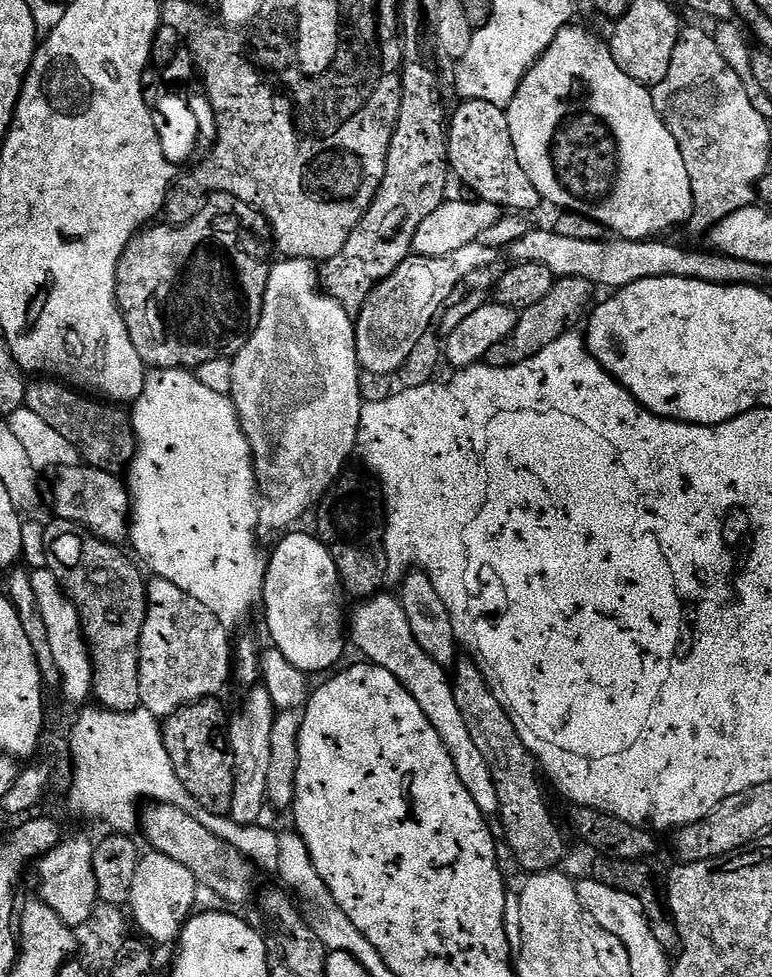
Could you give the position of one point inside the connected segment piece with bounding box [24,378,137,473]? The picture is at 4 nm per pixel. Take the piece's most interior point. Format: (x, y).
(102, 432)

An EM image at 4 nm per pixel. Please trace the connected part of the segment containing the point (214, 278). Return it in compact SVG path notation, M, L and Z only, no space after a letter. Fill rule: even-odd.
M202 211L193 218L188 224L177 224L175 226L164 222L161 223L161 228L152 228L156 226L148 226L143 230L136 233L136 237L129 242L122 258L120 259L120 266L118 268L118 274L116 275L116 300L120 303L120 311L124 314L124 321L128 326L128 332L131 334L132 340L135 342L136 349L138 350L142 359L144 359L145 365L151 366L152 368L187 368L189 370L199 369L200 365L210 362L214 358L219 356L228 358L233 354L242 351L246 346L246 342L252 336L253 330L258 326L258 322L262 318L262 306L264 305L264 299L266 298L266 284L262 284L260 280L252 280L250 272L254 268L256 272L256 264L250 266L250 263L243 264L240 266L240 276L242 276L242 284L226 284L226 278L220 278L214 268L214 262L220 260L230 260L237 258L234 252L230 252L228 247L234 244L247 244L247 242L238 242L238 230L232 231L232 242L226 242L229 236L214 242L214 238L210 242L206 242L206 238L200 242L200 234L202 234L202 219L207 216L205 211Z

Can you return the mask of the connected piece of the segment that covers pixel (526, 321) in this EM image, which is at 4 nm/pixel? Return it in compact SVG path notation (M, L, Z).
M566 276L557 279L550 294L546 294L542 302L534 302L534 306L523 309L514 330L510 330L510 334L506 334L506 338L502 338L498 346L490 346L490 350L484 355L483 363L492 368L509 368L534 358L534 354L546 350L550 342L558 342L558 338L562 338L565 332L575 329L576 323L580 319L583 321L589 315L594 304L592 291L594 291L594 285L586 278Z

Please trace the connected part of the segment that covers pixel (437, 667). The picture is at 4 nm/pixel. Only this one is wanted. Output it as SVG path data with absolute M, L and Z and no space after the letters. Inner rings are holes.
M377 594L361 599L357 603L360 605L353 612L351 609L351 643L352 640L356 643L356 648L364 655L361 657L365 661L377 664L382 670L390 670L390 674L394 674L394 678L398 678L398 682L402 682L402 686L406 686L406 690L410 690L414 702L418 702L418 706L422 706L422 714L426 714L426 718L430 718L430 726L434 726L434 730L438 730L438 738L442 738L442 742L462 778L462 786L466 786L466 790L470 790L470 798L474 798L474 806L478 806L478 810L486 818L495 817L500 811L500 799L498 798L498 790L494 786L492 767L488 765L488 759L478 746L472 728L466 726L466 718L462 714L462 710L458 710L458 702L454 698L453 681L446 669L436 662L430 654L426 654L426 650L422 650L422 646L418 644L418 638L414 638L414 630L410 630L410 621L406 618L406 610L400 605L399 599L395 595L388 595Z

